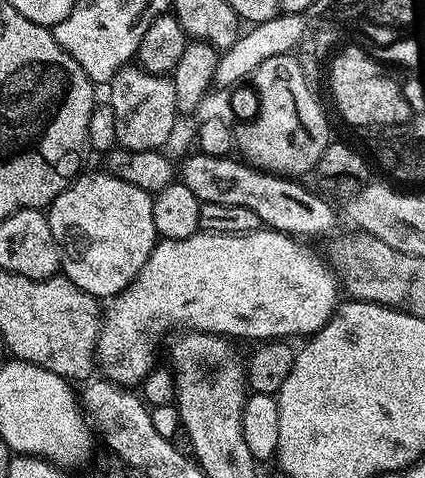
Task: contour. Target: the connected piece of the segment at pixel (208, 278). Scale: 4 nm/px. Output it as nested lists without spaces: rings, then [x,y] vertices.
[[[261,227],[256,230],[255,233],[244,233],[241,237],[235,237],[234,235],[226,235],[225,233],[206,233],[203,231],[198,231],[192,236],[190,239],[178,239],[177,241],[165,241],[163,239],[157,240],[156,246],[152,249],[152,254],[150,255],[150,259],[146,259],[146,263],[142,267],[142,271],[138,271],[138,275],[127,285],[127,287],[121,292],[117,293],[115,297],[111,298],[110,304],[112,305],[109,307],[107,306],[106,312],[103,314],[102,317],[102,324],[100,327],[100,338],[98,339],[98,343],[96,344],[96,356],[98,358],[98,369],[101,374],[107,380],[121,386],[121,387],[136,387],[143,382],[144,376],[147,375],[151,369],[157,364],[156,361],[156,344],[160,341],[160,336],[163,335],[164,332],[167,331],[171,325],[184,325],[180,327],[187,327],[189,330],[192,331],[203,331],[206,333],[218,333],[221,334],[229,339],[237,339],[236,337],[256,337],[255,339],[293,339],[292,337],[300,337],[299,339],[307,338],[309,335],[316,333],[319,329],[326,324],[328,320],[332,318],[333,313],[336,312],[338,308],[338,302],[341,300],[342,297],[342,285],[341,282],[338,280],[337,274],[336,277],[332,274],[332,269],[330,266],[327,265],[326,262],[323,261],[322,258],[319,257],[318,254],[315,253],[312,249],[307,249],[307,244],[301,243],[297,238],[290,237],[286,233],[278,233],[275,229],[270,229],[267,227]]]

